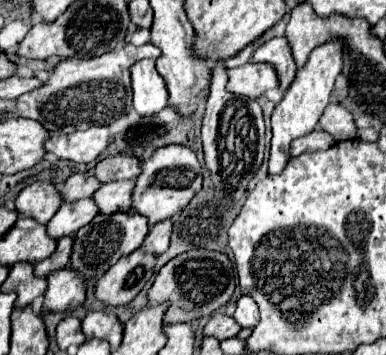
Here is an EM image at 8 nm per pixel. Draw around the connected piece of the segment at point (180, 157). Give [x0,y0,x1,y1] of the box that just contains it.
[132,146,202,226]

